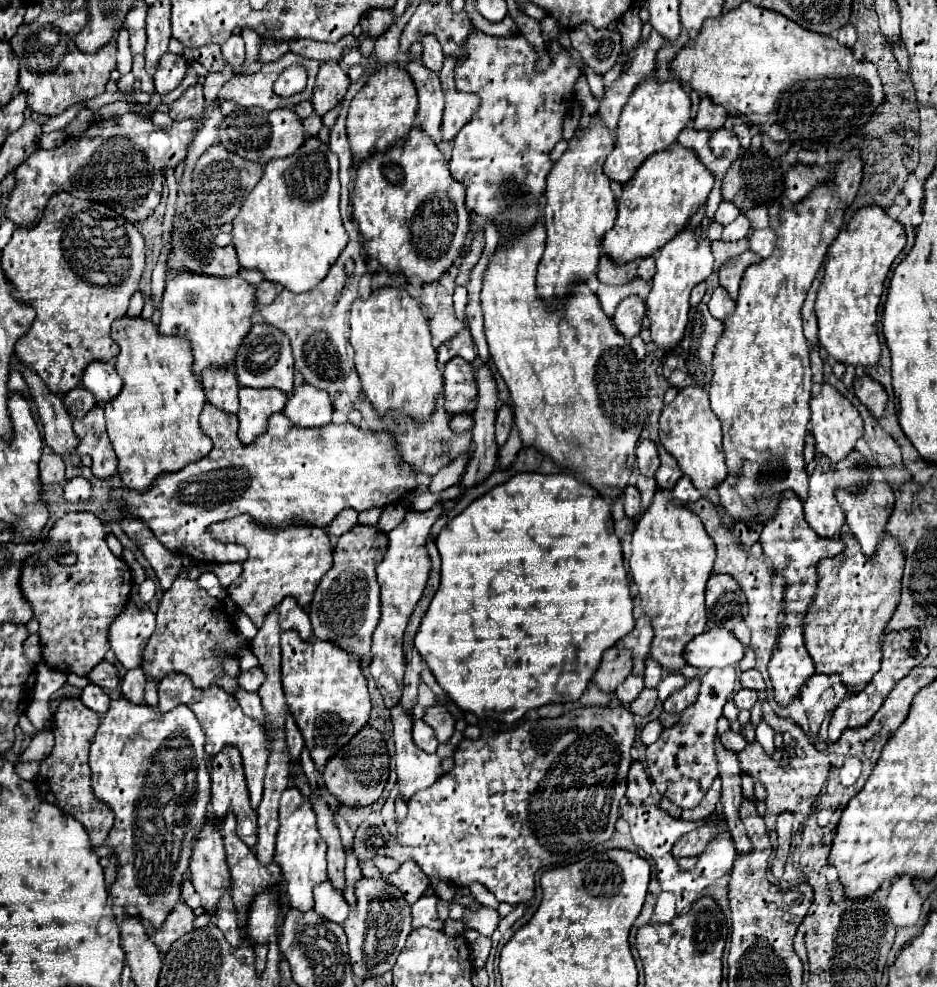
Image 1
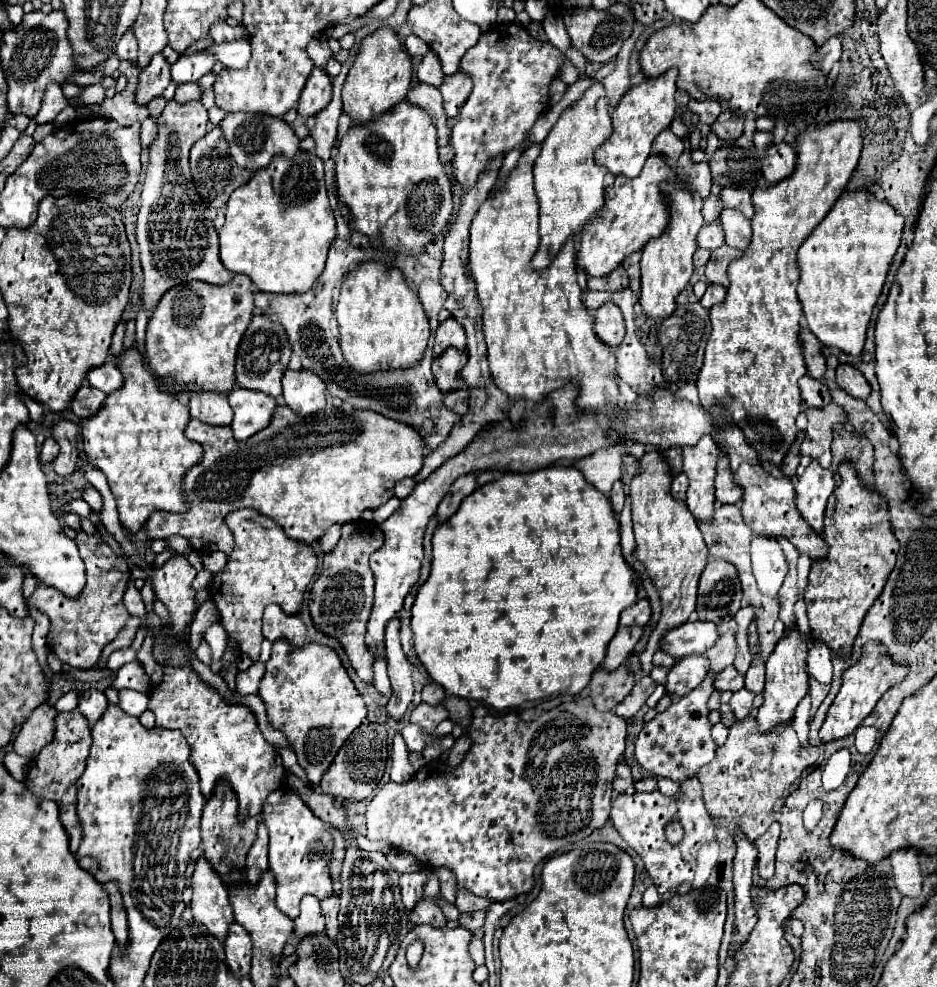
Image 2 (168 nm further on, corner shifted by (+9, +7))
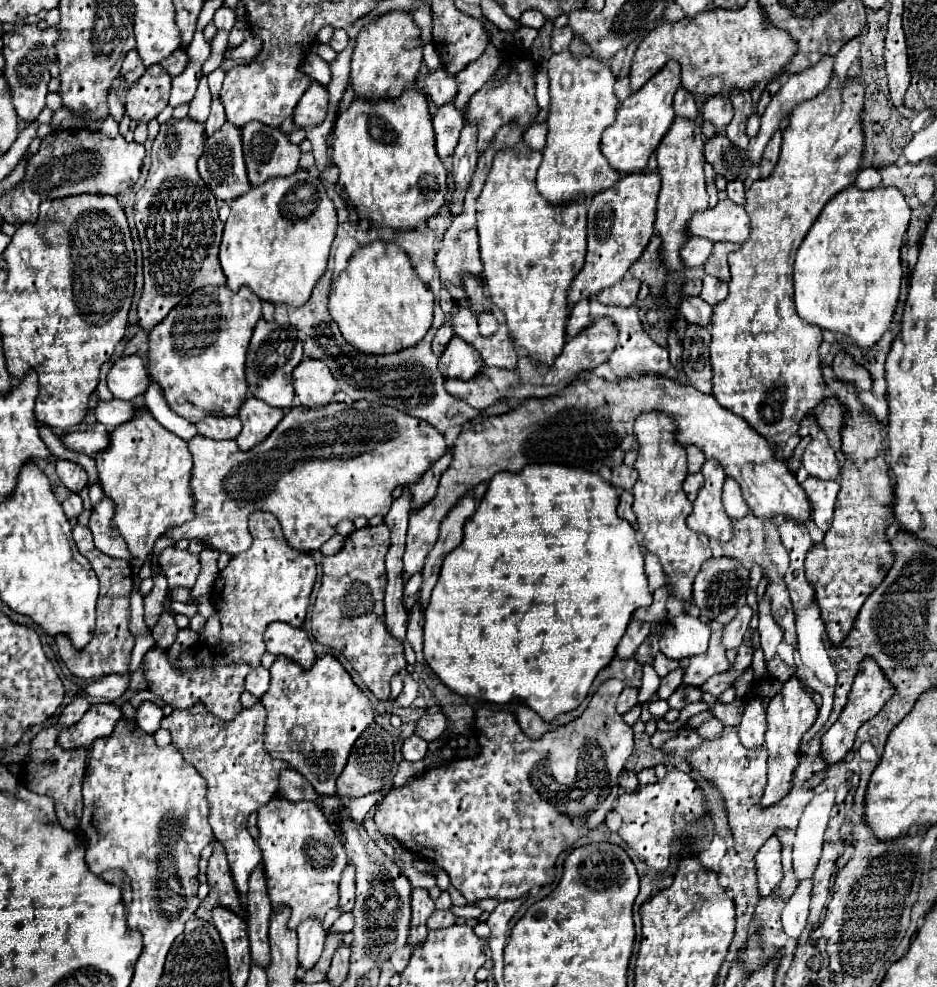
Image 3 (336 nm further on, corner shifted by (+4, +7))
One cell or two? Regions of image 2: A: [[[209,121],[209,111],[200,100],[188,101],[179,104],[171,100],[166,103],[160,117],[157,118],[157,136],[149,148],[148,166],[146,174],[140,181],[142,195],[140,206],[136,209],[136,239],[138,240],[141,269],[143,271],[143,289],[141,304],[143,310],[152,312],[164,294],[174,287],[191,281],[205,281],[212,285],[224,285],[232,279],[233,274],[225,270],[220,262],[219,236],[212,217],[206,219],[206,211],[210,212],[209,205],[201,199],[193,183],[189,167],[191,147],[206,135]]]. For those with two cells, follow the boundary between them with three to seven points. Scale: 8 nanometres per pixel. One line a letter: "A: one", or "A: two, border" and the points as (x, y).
A: one

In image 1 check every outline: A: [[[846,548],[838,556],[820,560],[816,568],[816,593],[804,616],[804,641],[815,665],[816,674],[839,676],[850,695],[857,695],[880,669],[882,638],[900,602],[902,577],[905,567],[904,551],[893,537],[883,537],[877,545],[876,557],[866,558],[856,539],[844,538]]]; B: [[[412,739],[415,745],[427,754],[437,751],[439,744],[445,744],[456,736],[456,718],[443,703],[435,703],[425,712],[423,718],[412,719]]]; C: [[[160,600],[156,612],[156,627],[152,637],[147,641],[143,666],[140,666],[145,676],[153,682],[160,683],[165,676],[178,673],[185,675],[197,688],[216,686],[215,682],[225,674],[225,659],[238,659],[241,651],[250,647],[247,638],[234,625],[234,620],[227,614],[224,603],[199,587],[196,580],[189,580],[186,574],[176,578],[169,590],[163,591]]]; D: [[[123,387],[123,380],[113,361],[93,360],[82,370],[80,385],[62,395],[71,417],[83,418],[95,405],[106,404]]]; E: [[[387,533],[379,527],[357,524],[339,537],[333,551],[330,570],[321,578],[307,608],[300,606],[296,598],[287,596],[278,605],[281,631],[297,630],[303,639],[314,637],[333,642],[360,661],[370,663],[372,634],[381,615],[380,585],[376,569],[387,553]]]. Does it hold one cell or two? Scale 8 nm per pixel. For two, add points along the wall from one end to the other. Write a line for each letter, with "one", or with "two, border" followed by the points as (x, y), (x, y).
A: one
B: two, border (422, 718), (433, 730), (436, 739), (440, 743)
C: one
D: two, border (80, 386), (84, 387), (98, 404)
E: two, border (307, 608), (310, 622), (312, 636)

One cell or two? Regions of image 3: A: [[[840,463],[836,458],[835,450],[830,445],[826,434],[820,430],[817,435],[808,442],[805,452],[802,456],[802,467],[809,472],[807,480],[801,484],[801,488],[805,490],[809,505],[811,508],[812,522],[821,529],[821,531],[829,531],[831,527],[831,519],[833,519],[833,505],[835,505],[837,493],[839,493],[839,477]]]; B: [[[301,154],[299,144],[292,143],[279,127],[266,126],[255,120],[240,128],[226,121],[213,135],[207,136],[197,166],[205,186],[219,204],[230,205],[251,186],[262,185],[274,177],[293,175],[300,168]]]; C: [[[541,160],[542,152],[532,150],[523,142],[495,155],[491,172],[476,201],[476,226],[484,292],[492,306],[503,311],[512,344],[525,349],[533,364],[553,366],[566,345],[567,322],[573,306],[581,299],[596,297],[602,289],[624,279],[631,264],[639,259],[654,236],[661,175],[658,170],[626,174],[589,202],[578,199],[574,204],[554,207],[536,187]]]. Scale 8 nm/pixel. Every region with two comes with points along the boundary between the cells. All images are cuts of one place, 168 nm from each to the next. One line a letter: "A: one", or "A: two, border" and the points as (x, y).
A: two, border (809, 476), (814, 475), (818, 478), (838, 479)
B: two, border (240, 128), (243, 160), (251, 185)
C: two, border (588, 202), (583, 264), (570, 282), (567, 292), (571, 308)

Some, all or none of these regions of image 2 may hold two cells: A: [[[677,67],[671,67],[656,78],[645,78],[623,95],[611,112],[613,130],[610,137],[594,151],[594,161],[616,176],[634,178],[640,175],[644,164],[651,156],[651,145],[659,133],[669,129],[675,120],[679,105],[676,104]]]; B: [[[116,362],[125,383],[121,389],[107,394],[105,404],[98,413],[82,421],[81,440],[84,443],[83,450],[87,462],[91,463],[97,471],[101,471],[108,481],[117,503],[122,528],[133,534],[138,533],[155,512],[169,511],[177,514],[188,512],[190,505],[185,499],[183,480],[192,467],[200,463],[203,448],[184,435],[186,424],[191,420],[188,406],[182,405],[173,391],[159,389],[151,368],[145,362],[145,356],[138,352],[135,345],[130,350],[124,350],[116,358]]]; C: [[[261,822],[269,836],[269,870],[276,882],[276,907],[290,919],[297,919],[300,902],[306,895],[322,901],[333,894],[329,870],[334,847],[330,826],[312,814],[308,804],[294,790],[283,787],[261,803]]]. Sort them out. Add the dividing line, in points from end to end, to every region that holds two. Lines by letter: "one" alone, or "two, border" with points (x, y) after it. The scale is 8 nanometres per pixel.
A: one
B: one
C: one

